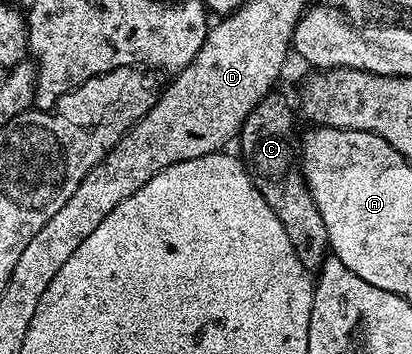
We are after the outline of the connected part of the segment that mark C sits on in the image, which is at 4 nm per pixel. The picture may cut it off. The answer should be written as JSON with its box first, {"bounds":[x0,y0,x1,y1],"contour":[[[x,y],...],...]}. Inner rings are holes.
{"bounds":[238,91,330,271],"contour":[[[276,91],[269,93],[258,103],[258,107],[254,107],[254,111],[250,111],[238,134],[238,156],[254,187],[258,187],[258,195],[270,203],[270,211],[274,211],[282,227],[286,227],[286,235],[294,247],[294,255],[298,255],[298,263],[309,271],[319,271],[330,256],[326,223],[322,223],[322,215],[318,215],[318,203],[314,203],[304,181],[304,172],[300,170],[297,114],[294,109],[292,114],[287,99],[278,94]]]}

